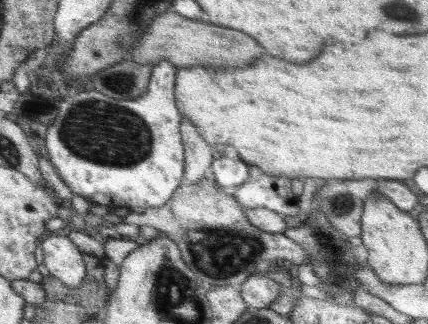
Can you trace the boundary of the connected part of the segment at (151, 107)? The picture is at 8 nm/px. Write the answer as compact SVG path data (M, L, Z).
M159 62L153 67L151 90L143 98L115 100L101 92L69 94L59 104L55 121L48 127L45 140L40 141L46 158L71 192L97 203L118 208L161 207L174 196L183 180L183 145L179 134L179 111L175 106L174 88L178 80L178 68L173 63Z

